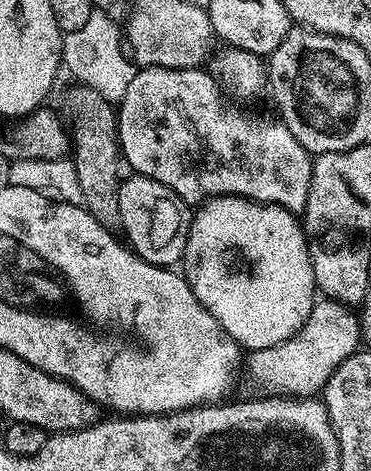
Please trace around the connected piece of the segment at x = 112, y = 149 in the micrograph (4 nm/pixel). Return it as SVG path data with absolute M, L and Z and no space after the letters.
M74 86L64 100L63 119L70 133L70 159L76 164L79 185L82 188L83 207L106 226L106 230L123 233L122 206L118 206L118 194L122 183L122 153L118 131L118 112L114 104L98 90Z

